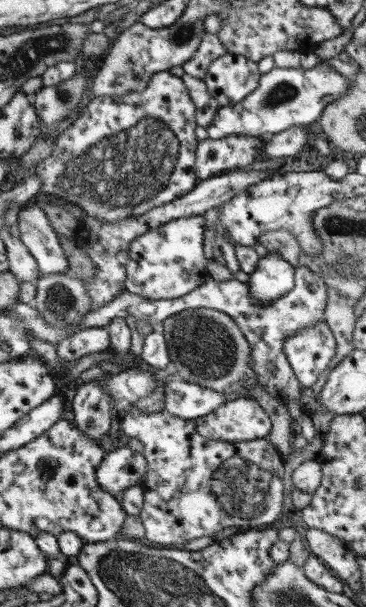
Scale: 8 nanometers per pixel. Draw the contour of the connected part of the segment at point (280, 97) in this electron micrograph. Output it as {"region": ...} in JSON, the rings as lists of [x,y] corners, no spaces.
{"region":[[[320,61],[308,70],[280,69],[272,67],[262,73],[259,85],[238,104],[221,106],[212,126],[206,130],[212,139],[224,139],[230,135],[252,135],[267,138],[288,127],[313,125],[320,117],[324,106],[343,97],[350,78],[342,77],[335,67]]]}

